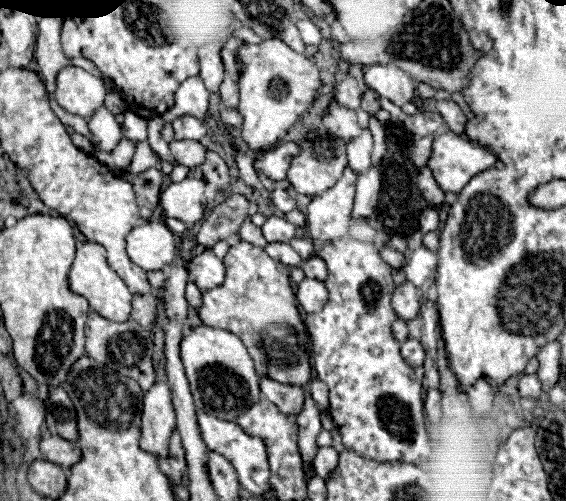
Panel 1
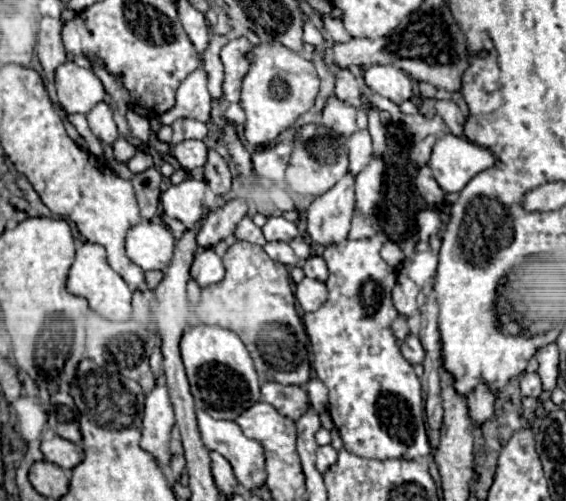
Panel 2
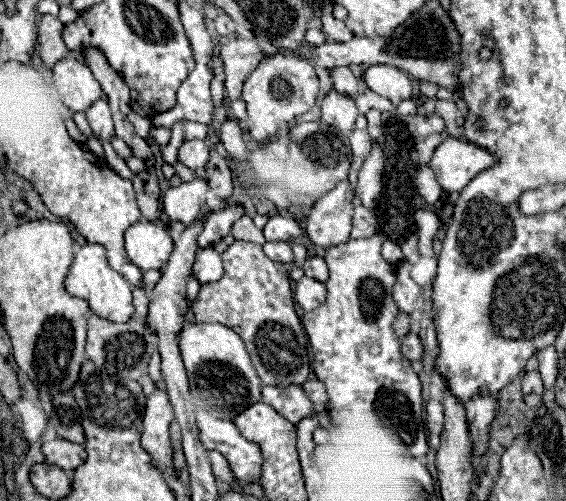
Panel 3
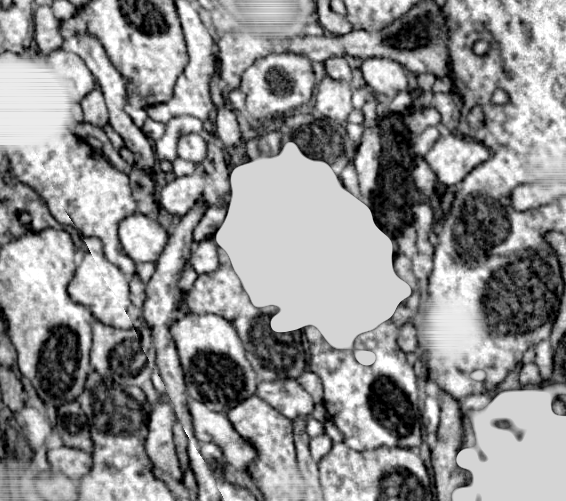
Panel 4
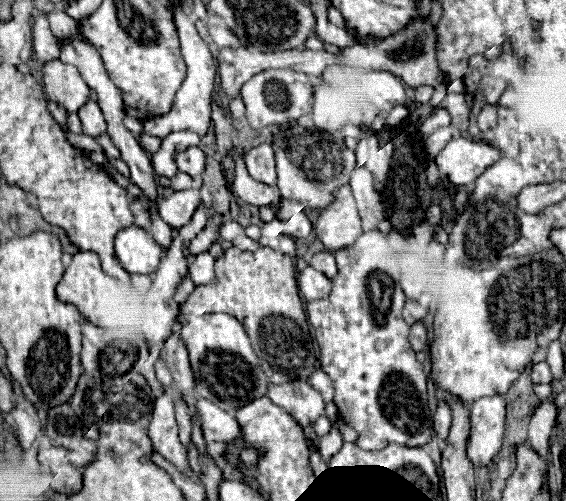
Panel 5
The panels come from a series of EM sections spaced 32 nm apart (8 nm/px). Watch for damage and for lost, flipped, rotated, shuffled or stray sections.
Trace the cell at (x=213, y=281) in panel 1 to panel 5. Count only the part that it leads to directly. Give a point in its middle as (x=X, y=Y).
(x=201, y=269)

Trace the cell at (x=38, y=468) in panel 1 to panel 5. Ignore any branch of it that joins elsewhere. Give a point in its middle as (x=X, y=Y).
(x=64, y=477)

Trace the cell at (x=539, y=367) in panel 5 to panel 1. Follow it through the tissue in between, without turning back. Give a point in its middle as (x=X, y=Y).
(x=530, y=385)

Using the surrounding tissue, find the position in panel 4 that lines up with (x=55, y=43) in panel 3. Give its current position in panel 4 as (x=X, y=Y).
(x=51, y=36)

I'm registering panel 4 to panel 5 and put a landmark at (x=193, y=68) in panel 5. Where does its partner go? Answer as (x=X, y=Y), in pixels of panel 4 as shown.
(x=196, y=54)

